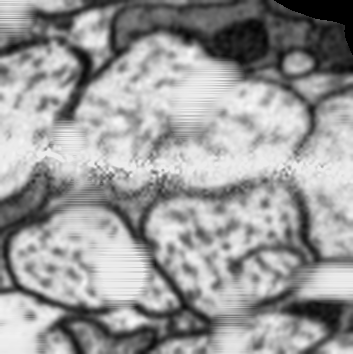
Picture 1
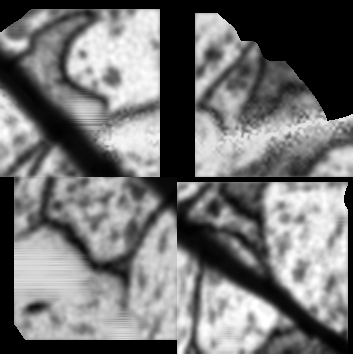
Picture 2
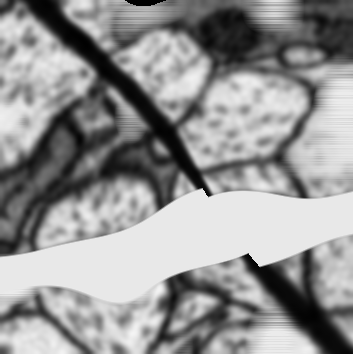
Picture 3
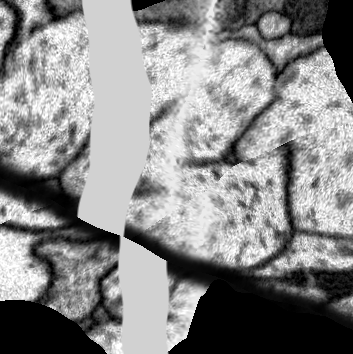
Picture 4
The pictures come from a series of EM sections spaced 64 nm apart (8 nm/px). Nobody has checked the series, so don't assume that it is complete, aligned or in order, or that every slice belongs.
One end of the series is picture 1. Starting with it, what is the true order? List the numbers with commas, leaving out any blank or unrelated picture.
1, 3, 4, 2

